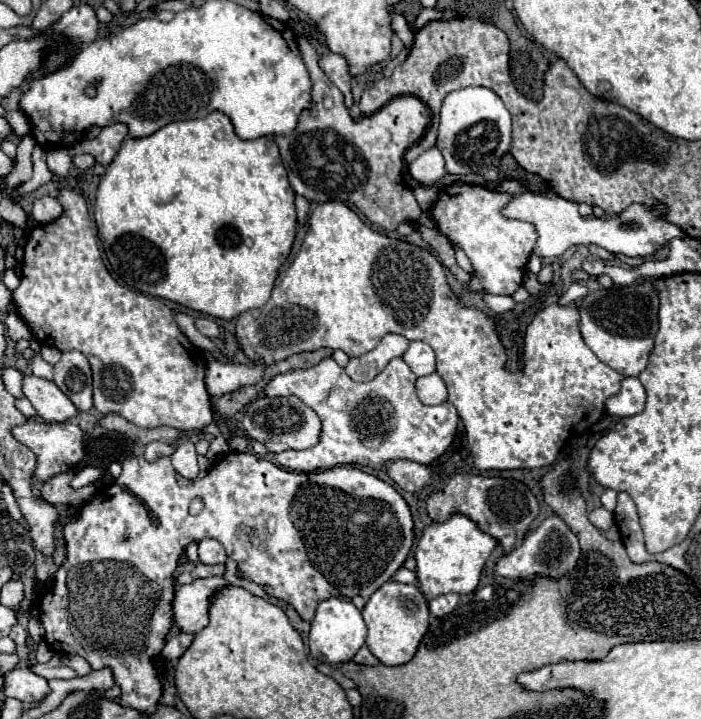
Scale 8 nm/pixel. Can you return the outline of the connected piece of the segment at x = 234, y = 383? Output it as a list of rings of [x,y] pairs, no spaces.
[[[210,362],[206,368],[206,388],[210,396],[224,396],[240,386],[258,382],[258,362],[252,366],[240,366],[232,362]]]

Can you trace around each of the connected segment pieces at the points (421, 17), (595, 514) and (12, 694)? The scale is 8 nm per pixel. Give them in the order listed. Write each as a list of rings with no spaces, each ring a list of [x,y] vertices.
[[[424,8],[424,10],[418,14],[418,18],[414,20],[414,24],[410,26],[410,30],[412,30],[412,32],[416,32],[416,30],[420,30],[424,24],[428,24],[428,22],[434,22],[434,20],[438,20],[438,18],[440,18],[440,10]]]
[[[594,508],[590,512],[590,522],[598,528],[598,530],[608,530],[614,524],[614,514],[604,510],[604,508]]]
[[[14,668],[4,674],[4,696],[22,702],[42,702],[50,692],[46,678],[34,674],[30,668]]]

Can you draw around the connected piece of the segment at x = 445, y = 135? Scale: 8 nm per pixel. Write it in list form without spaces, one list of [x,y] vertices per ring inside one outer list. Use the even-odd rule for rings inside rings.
[[[462,88],[450,92],[440,110],[440,130],[436,146],[446,160],[446,172],[468,176],[490,168],[510,150],[512,118],[502,100],[490,88]]]

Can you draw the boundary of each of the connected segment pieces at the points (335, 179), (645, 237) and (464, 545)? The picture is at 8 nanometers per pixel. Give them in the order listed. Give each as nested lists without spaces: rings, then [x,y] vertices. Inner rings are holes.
[[[306,36],[298,40],[298,48],[312,80],[312,104],[302,110],[292,134],[276,136],[292,190],[310,202],[352,202],[372,224],[384,230],[396,230],[400,222],[416,222],[422,210],[412,190],[402,182],[402,156],[428,128],[430,114],[426,104],[414,96],[398,96],[378,112],[354,122],[340,90],[324,78],[318,66],[318,54],[308,44]],[[324,96],[334,98],[330,110],[322,108]]]
[[[522,192],[518,196],[512,196],[508,200],[508,204],[502,208],[502,216],[508,220],[522,220],[534,226],[538,240],[534,244],[534,254],[540,258],[554,258],[564,254],[568,248],[572,246],[580,246],[580,244],[596,244],[612,254],[624,254],[624,256],[650,256],[654,254],[658,248],[662,248],[662,244],[670,242],[672,238],[680,238],[684,236],[684,232],[678,226],[672,226],[670,222],[660,220],[658,216],[664,212],[664,206],[656,206],[652,210],[648,210],[646,206],[630,206],[628,210],[624,210],[618,216],[612,218],[582,218],[578,214],[578,204],[564,200],[560,196],[540,196],[540,194],[532,194],[532,192]]]
[[[462,514],[452,516],[444,524],[436,524],[436,522],[430,524],[424,530],[422,538],[418,540],[416,552],[414,552],[414,558],[418,562],[416,576],[418,576],[424,598],[430,602],[450,592],[456,592],[456,594],[474,592],[478,586],[484,562],[494,548],[496,548],[496,542],[488,534],[480,532],[480,528],[472,520],[464,518]]]

